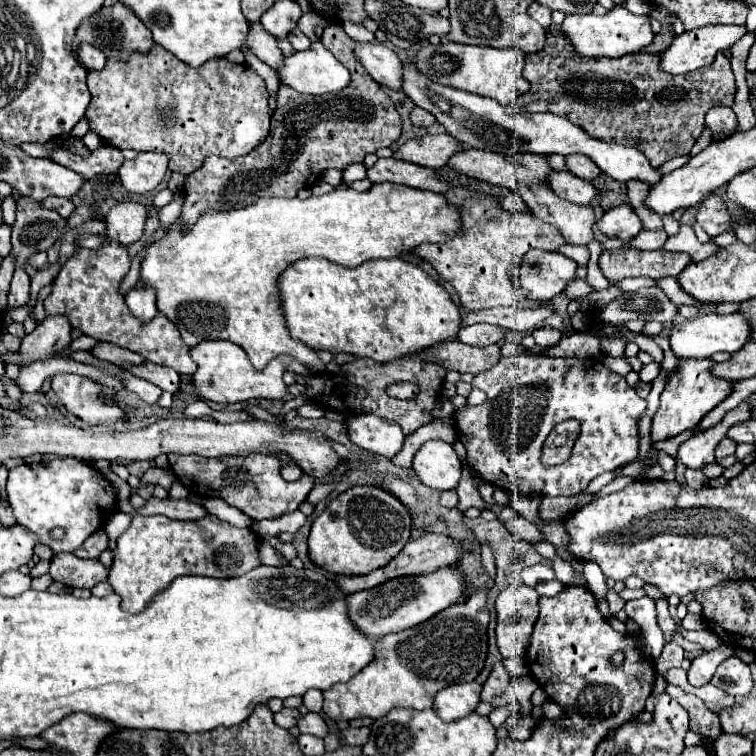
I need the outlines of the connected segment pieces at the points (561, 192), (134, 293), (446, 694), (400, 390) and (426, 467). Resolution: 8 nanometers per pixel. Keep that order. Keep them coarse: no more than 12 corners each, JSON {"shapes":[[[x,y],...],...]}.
{"shapes":[[[568,171],[544,181],[560,199],[588,205],[596,187]],[[136,283],[126,293],[126,303],[142,321],[156,309],[156,291]],[[456,683],[434,697],[434,711],[456,721],[480,703],[480,685]],[[394,383],[386,393],[396,399],[414,399],[416,383]],[[428,441],[414,455],[418,479],[456,489],[462,463],[446,441]]]}

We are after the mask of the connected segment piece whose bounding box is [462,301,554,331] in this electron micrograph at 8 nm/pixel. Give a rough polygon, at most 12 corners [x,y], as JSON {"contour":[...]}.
{"contour":[[552,303],[536,309],[494,307],[468,313],[462,325],[496,323],[532,331],[554,313]]}

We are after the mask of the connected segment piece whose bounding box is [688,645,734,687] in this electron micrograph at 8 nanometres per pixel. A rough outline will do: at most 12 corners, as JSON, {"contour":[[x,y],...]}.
{"contour":[[720,645],[704,651],[688,669],[694,687],[710,683],[716,667],[734,655],[732,647]]}

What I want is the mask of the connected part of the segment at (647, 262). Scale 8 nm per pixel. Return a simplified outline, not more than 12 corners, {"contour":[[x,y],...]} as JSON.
{"contour":[[604,251],[598,259],[612,281],[624,277],[676,277],[686,253]]}

